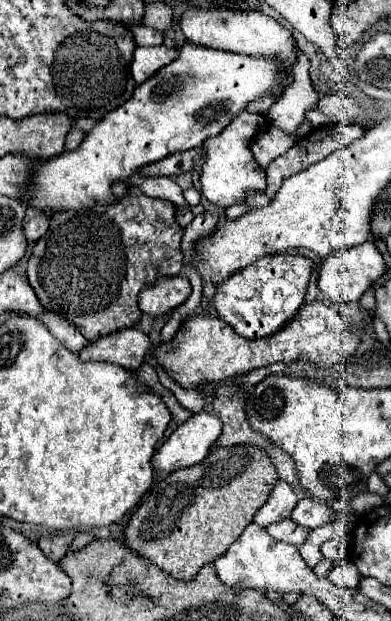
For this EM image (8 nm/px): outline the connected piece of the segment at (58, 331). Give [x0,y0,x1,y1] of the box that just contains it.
[20,311,88,353]

